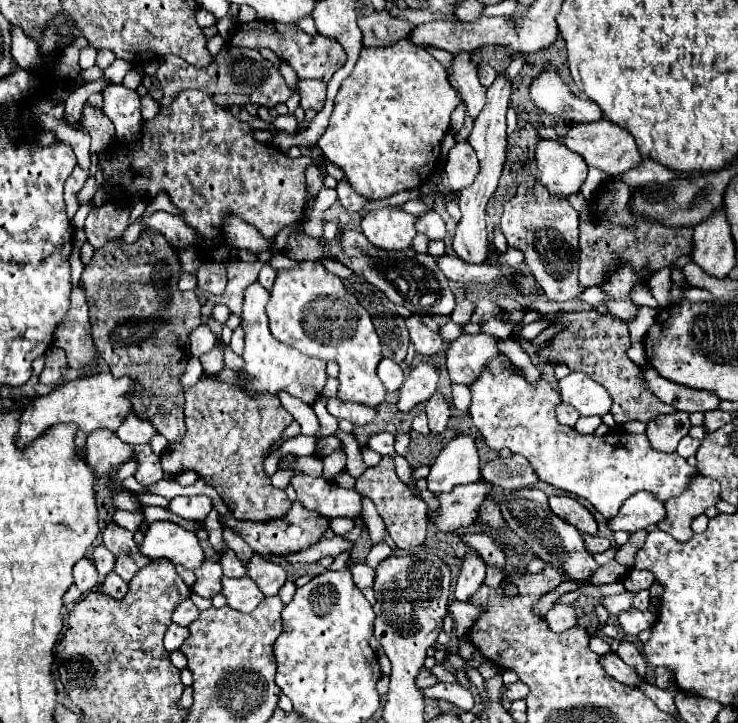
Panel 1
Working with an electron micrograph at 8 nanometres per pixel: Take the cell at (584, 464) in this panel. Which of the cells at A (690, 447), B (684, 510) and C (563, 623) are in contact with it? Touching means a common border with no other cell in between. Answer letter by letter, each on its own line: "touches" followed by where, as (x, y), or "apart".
A: touches (680, 454)
B: touches (684, 490)
C: apart

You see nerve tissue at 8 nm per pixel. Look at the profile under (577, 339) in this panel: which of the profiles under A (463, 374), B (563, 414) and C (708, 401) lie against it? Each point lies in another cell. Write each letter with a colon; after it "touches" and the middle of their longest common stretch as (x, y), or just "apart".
A: apart
B: apart
C: touches (655, 394)

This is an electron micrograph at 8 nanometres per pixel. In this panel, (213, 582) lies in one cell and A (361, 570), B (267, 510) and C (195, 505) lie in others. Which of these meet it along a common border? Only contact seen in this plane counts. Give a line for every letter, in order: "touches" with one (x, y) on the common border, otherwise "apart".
A: apart
B: apart
C: apart

